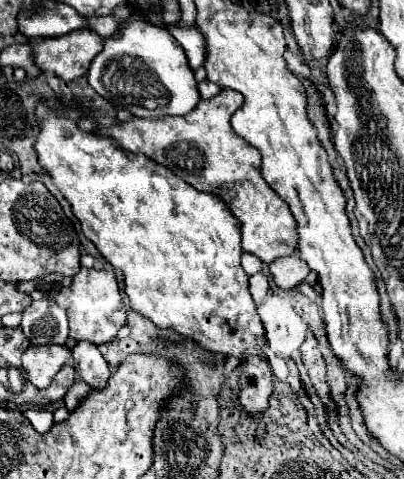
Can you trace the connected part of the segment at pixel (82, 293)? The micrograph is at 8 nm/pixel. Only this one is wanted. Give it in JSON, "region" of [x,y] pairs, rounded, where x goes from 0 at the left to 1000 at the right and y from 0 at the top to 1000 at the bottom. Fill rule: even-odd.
{"region":[[[198,562],[168,599],[153,599],[144,612],[124,616],[109,612],[114,624],[139,628],[153,645],[163,645],[168,674],[173,674],[173,704],[188,712],[223,712],[233,720],[252,720],[282,712],[297,683],[312,670],[312,641],[302,633],[292,591],[282,566],[238,566],[238,562]]]}

